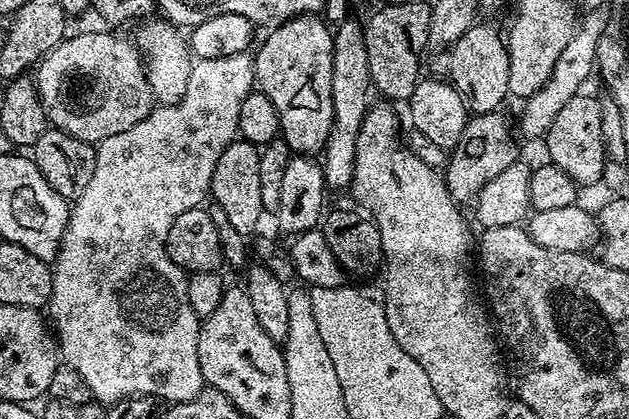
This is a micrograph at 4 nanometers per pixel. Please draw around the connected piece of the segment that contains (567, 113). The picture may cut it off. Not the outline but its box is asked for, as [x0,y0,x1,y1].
[546,92,606,188]

